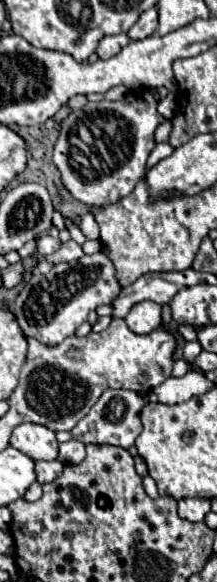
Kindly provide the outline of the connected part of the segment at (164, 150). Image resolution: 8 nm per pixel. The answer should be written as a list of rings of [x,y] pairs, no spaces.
[[[165,142],[165,144],[157,144],[157,146],[153,148],[153,152],[149,154],[149,160],[147,160],[147,170],[151,170],[151,168],[153,168],[159,160],[167,158],[171,152],[173,152],[173,146],[171,146],[169,142]]]

